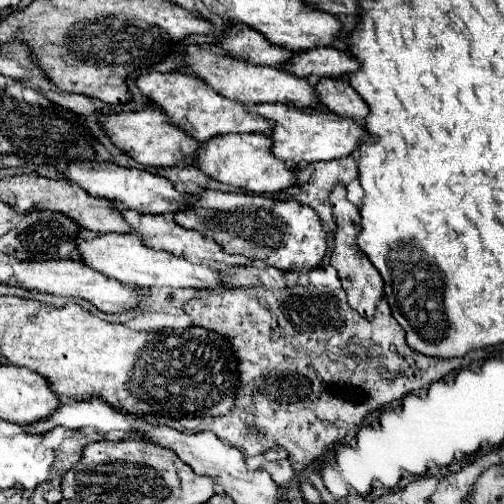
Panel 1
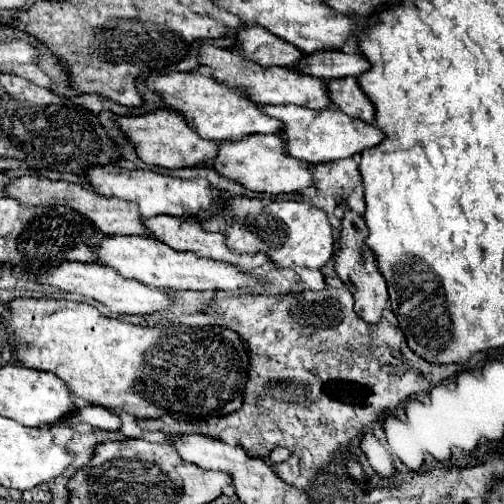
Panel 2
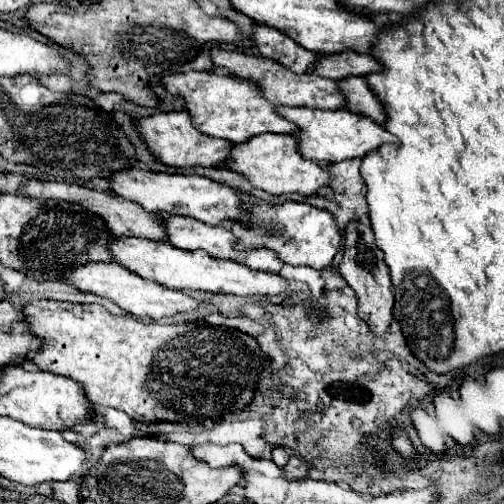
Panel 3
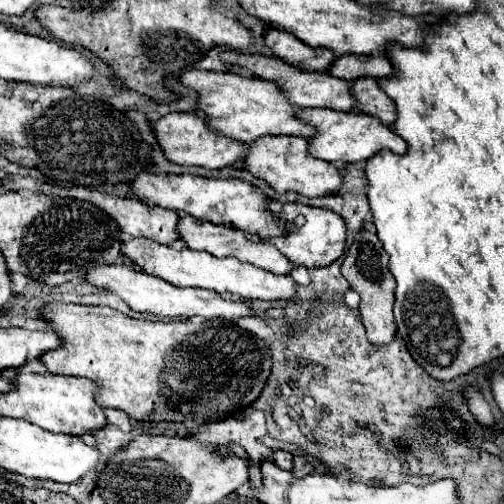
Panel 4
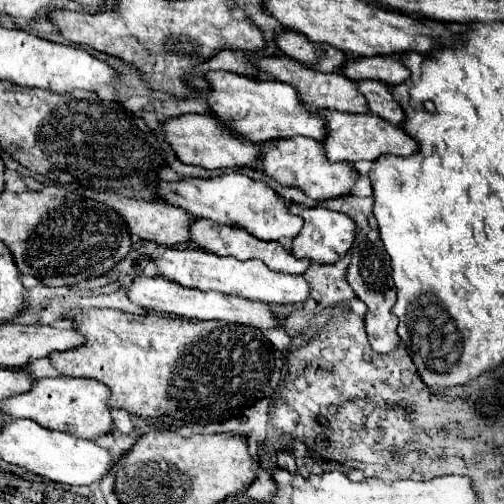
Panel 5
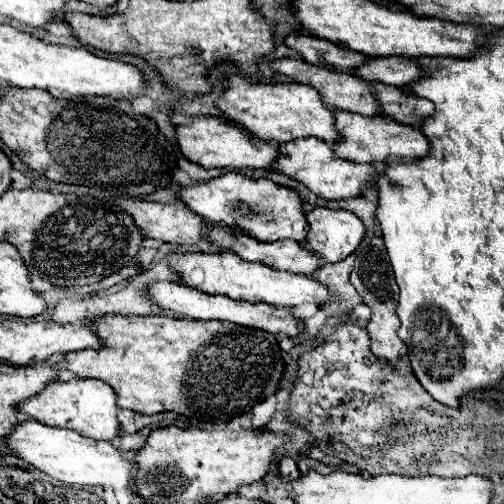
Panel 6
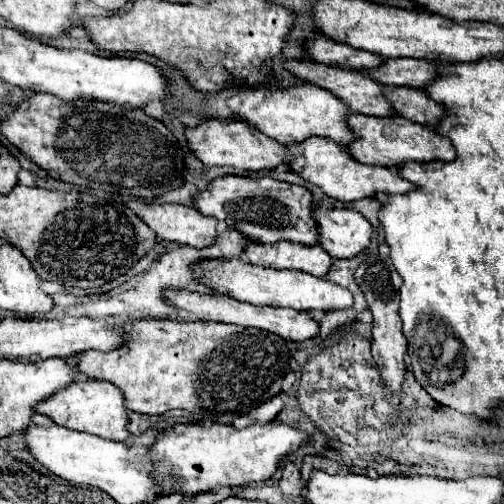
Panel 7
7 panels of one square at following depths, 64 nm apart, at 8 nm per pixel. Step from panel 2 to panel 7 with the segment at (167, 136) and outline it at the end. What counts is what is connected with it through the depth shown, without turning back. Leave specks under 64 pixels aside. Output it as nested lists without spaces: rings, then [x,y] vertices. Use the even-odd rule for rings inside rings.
[[[210,118],[194,128],[186,128],[184,134],[190,152],[206,166],[232,166],[232,168],[256,172],[256,170],[272,170],[276,166],[288,164],[290,160],[290,154],[282,144],[264,136],[262,132],[258,132],[256,128],[252,128],[242,120]]]

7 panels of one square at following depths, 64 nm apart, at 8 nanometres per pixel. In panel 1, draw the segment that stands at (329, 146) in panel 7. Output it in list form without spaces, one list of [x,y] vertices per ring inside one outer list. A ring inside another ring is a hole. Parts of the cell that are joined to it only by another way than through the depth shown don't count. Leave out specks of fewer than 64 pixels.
[[[228,134],[228,136],[212,136],[212,140],[206,140],[196,150],[194,166],[200,168],[208,178],[218,180],[222,184],[250,190],[254,194],[274,194],[284,188],[290,188],[296,184],[296,178],[292,176],[292,166],[284,164],[270,152],[272,142],[266,134]]]

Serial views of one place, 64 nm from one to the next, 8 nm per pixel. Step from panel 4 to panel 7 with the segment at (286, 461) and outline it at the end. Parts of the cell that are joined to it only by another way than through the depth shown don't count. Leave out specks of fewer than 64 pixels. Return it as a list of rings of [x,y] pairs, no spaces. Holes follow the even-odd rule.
[[[286,462],[282,468],[282,478],[280,478],[280,488],[284,490],[286,498],[294,498],[300,494],[304,488],[304,482],[300,478],[300,470],[294,462]]]

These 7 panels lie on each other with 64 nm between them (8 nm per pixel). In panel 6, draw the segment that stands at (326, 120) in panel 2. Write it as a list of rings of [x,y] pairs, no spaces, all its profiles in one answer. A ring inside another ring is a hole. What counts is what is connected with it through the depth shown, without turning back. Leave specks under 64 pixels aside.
[[[334,112],[336,118],[336,130],[340,134],[340,140],[336,142],[334,156],[346,158],[350,162],[384,162],[388,156],[400,156],[400,158],[422,158],[428,154],[428,140],[424,134],[412,126],[398,124],[396,120],[378,114],[378,116],[362,116],[354,112]]]

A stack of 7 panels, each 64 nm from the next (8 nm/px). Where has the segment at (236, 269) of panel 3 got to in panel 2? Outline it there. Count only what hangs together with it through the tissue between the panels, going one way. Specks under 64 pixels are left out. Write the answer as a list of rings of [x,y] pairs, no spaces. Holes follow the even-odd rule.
[[[106,236],[96,244],[98,264],[114,268],[124,278],[140,280],[142,284],[160,288],[160,290],[236,290],[246,288],[256,278],[236,270],[226,262],[204,260],[190,252],[176,252],[166,244],[160,244],[146,236]]]

